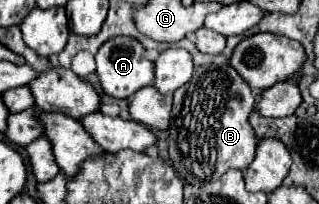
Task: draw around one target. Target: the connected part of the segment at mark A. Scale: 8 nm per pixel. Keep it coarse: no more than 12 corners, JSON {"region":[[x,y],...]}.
{"region":[[131,36],[97,52],[105,94],[129,98],[153,82],[153,62]]}

